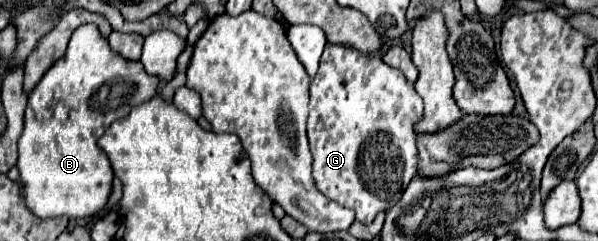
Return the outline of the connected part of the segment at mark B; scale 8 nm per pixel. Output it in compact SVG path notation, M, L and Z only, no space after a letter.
M81 25L73 33L67 53L37 83L37 87L29 95L25 109L25 129L19 137L17 169L21 195L33 215L41 219L59 215L83 219L99 213L107 205L113 183L113 169L107 155L97 147L97 139L113 121L123 119L135 105L149 101L157 93L155 85L159 85L159 79L149 75L143 69L141 61L125 61L115 55L109 49L107 39L99 35L99 29L95 25Z

